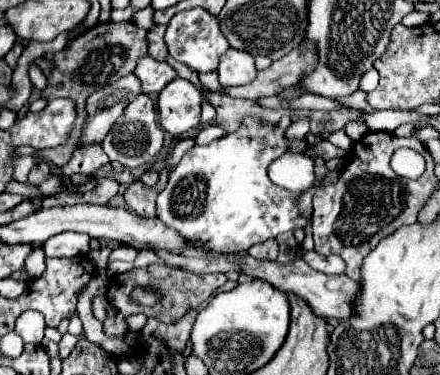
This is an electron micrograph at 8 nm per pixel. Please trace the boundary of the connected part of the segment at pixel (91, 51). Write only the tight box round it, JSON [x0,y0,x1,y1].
[36,22,146,166]

